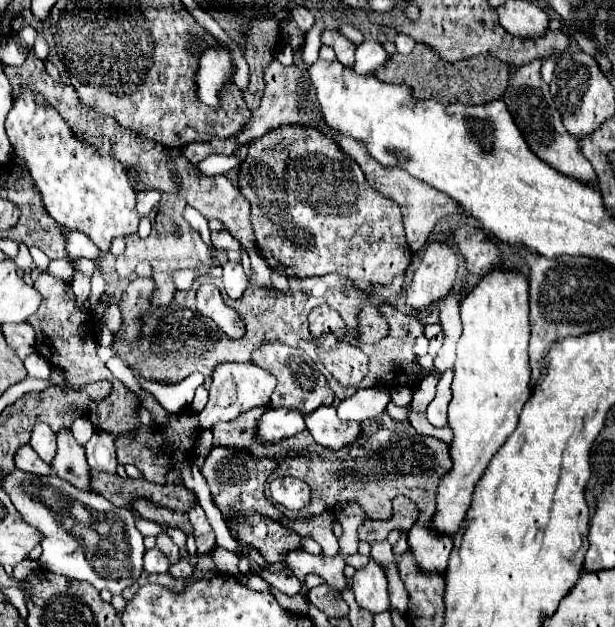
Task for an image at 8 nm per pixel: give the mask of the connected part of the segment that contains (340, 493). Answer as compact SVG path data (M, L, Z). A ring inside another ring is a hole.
M242 413L242 417L218 423L212 427L214 445L220 447L242 447L252 449L256 457L274 457L278 461L278 469L270 473L268 481L278 475L290 475L310 483L310 503L300 511L282 511L290 519L320 515L322 511L334 509L338 503L346 499L354 499L362 505L370 519L390 519L392 517L392 499L398 495L408 497L420 509L420 525L432 521L436 509L436 489L438 481L448 473L450 447L434 437L426 437L414 433L410 423L396 423L396 429L388 429L380 423L380 429L374 429L372 423L364 423L366 429L360 441L352 447L332 451L324 447L314 447L314 439L308 431L288 437L286 441L278 441L274 445L262 445L254 437L254 415ZM410 431L410 433L408 433Z

